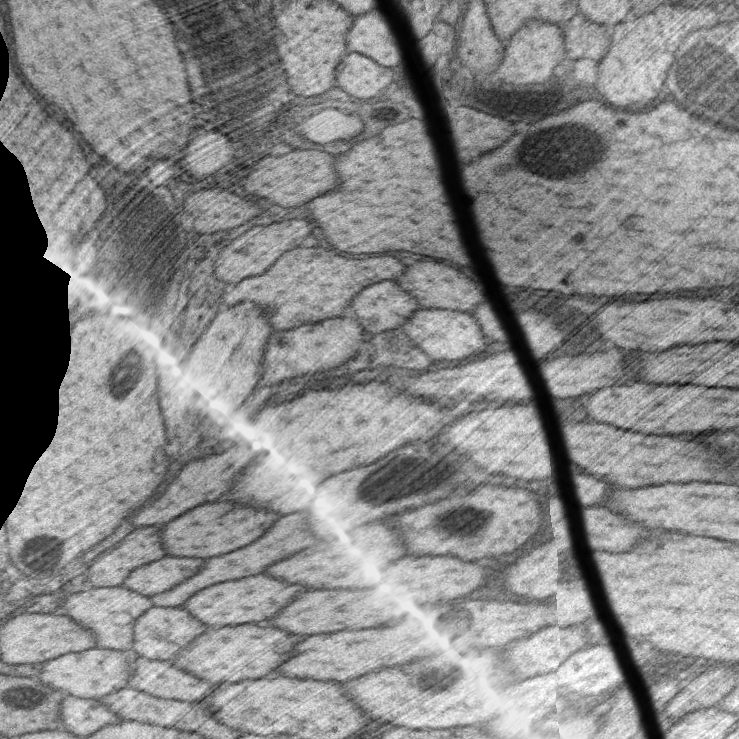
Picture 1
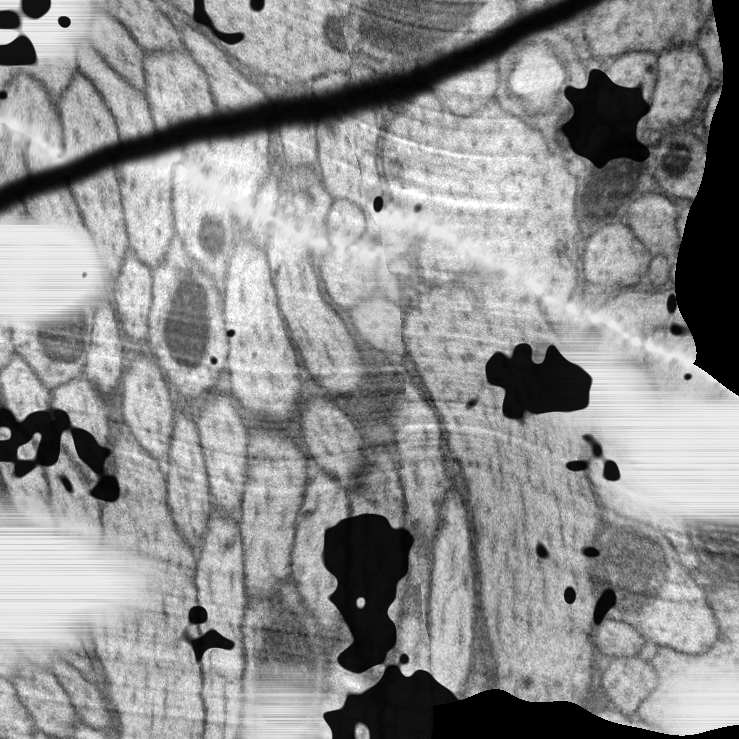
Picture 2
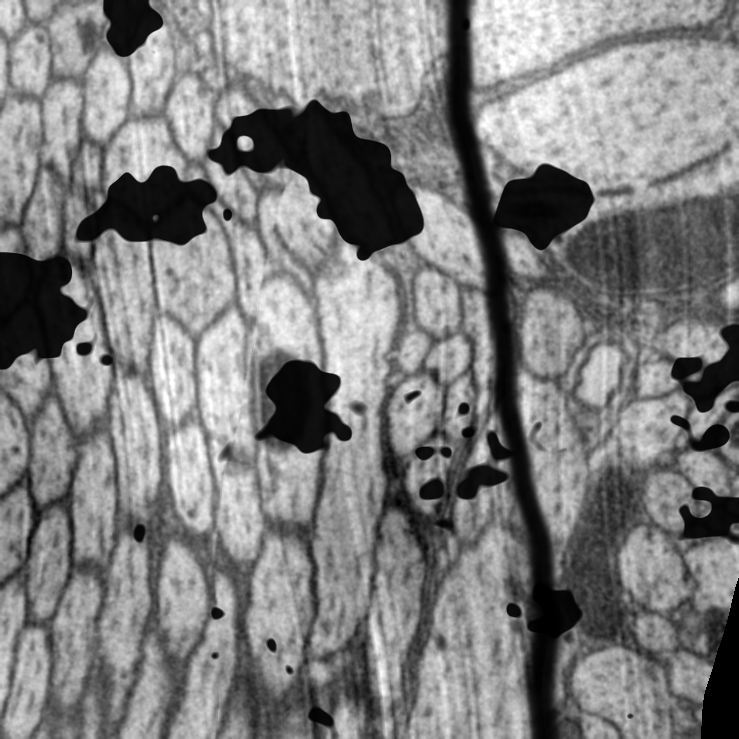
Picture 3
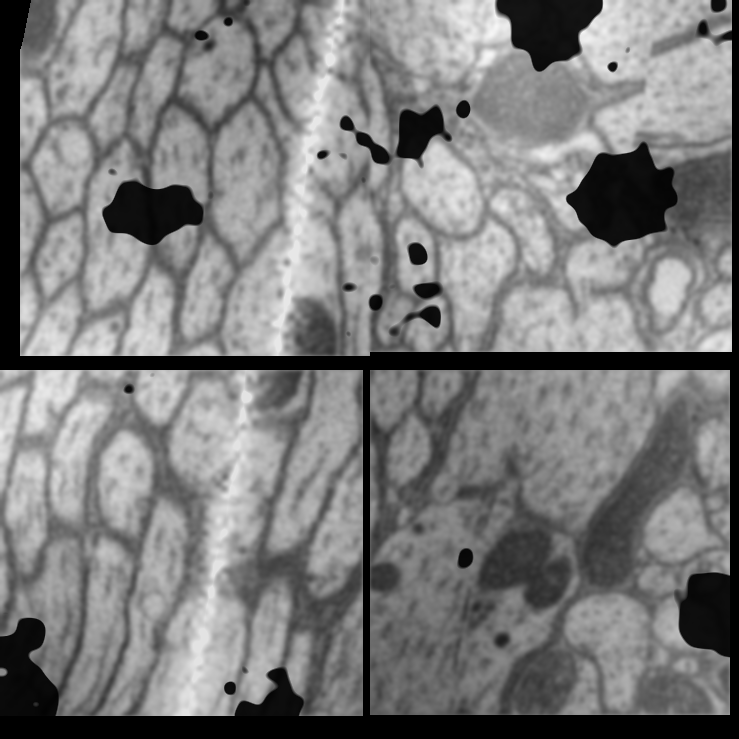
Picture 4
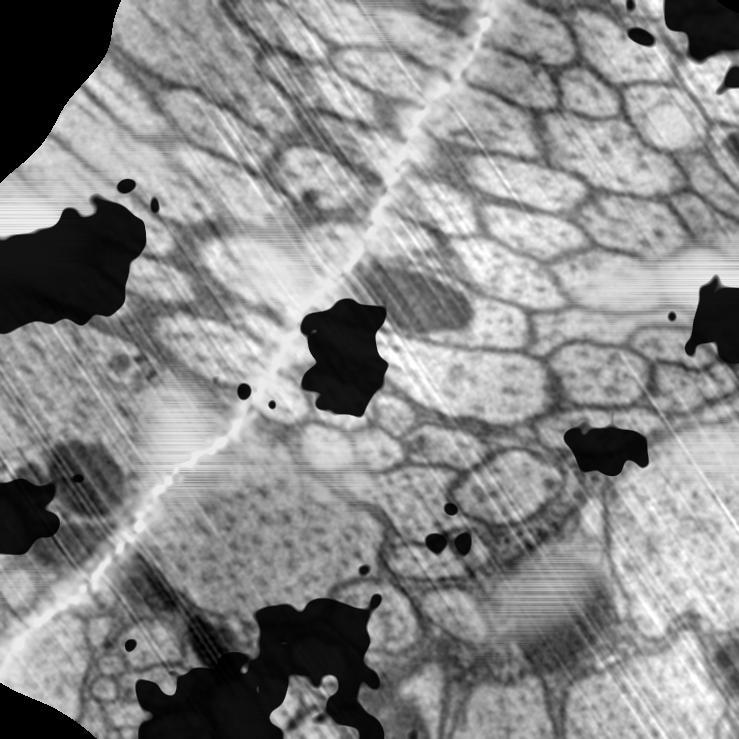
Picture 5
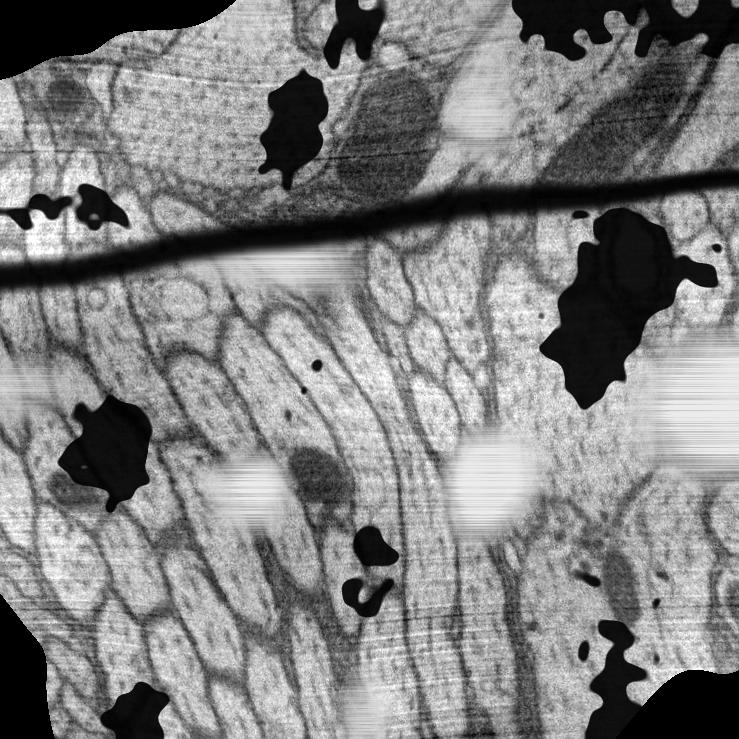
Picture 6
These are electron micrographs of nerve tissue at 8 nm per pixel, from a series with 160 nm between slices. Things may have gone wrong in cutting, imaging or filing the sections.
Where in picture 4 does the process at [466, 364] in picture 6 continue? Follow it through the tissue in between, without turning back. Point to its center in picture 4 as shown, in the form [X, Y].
[471, 269]

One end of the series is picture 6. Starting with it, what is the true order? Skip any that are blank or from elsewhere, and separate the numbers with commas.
6, 3, 4, 5, 1, 2

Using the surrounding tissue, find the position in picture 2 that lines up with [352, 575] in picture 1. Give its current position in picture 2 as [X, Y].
[143, 227]

